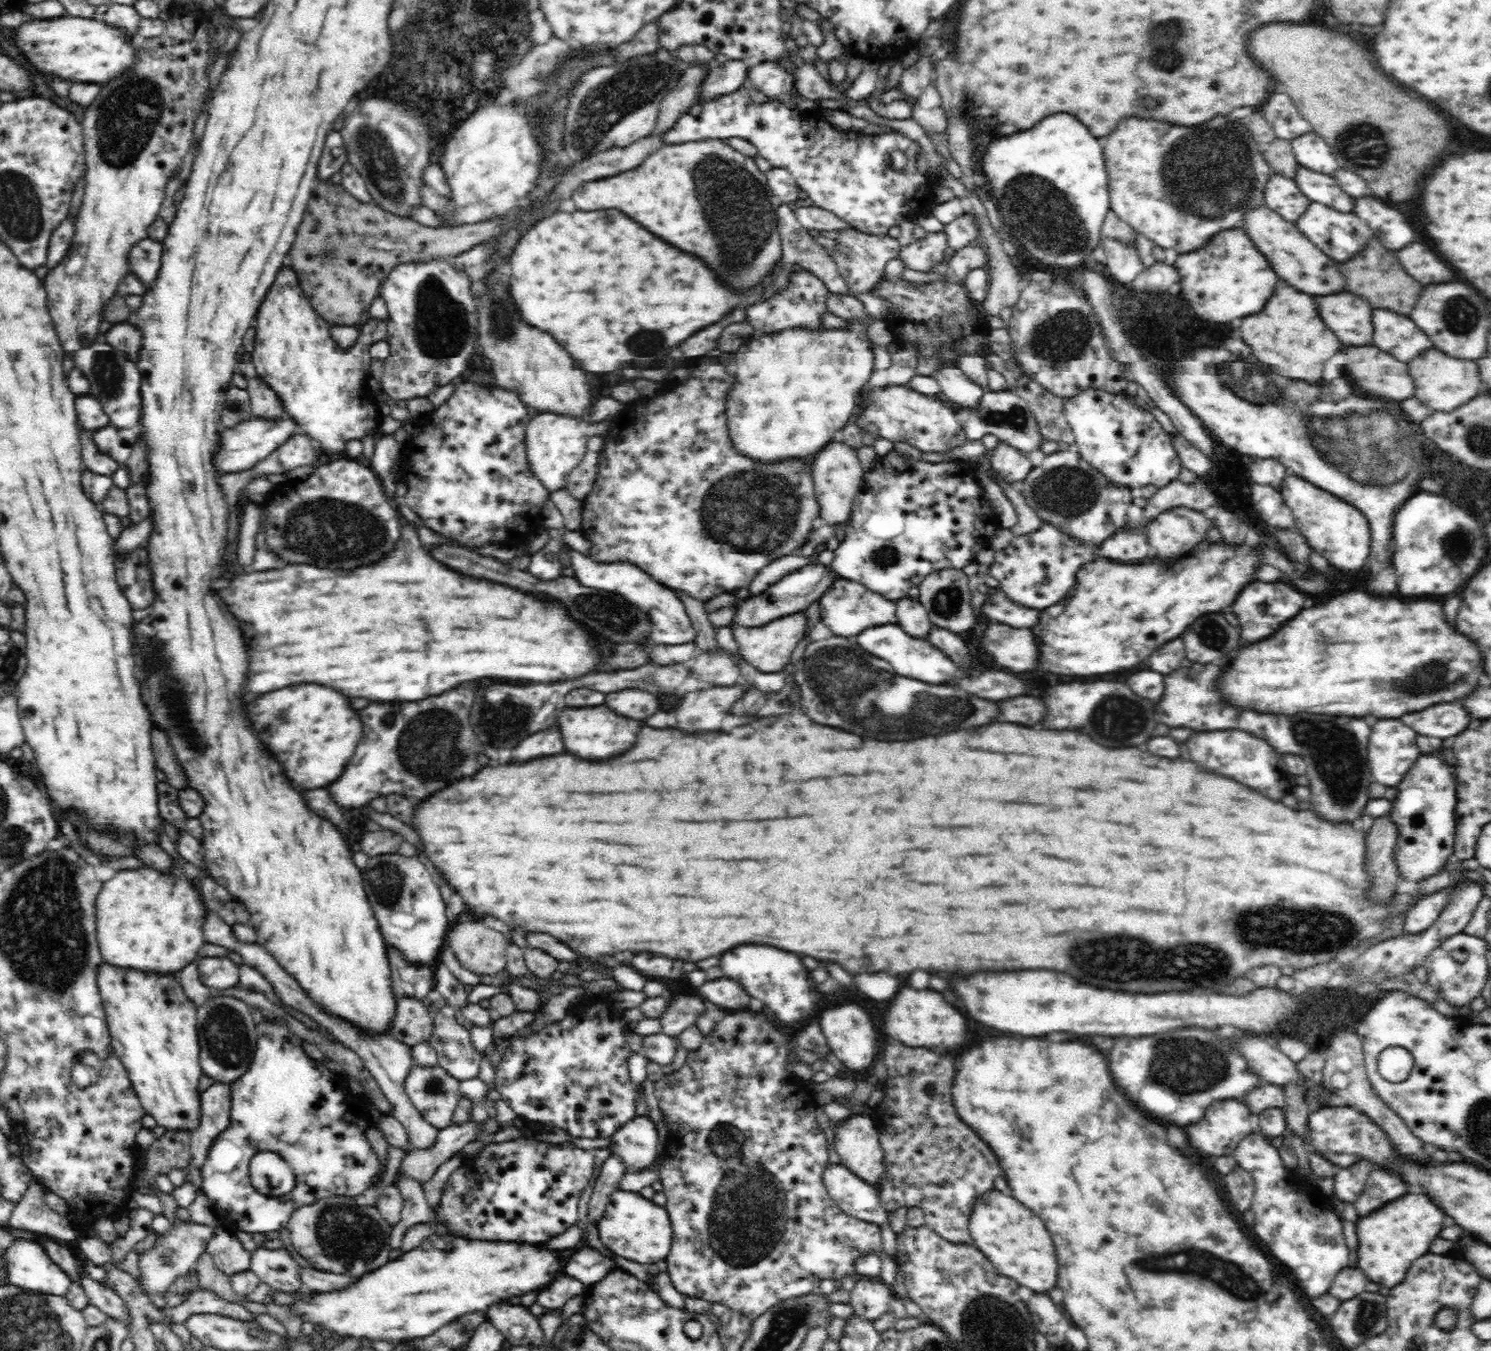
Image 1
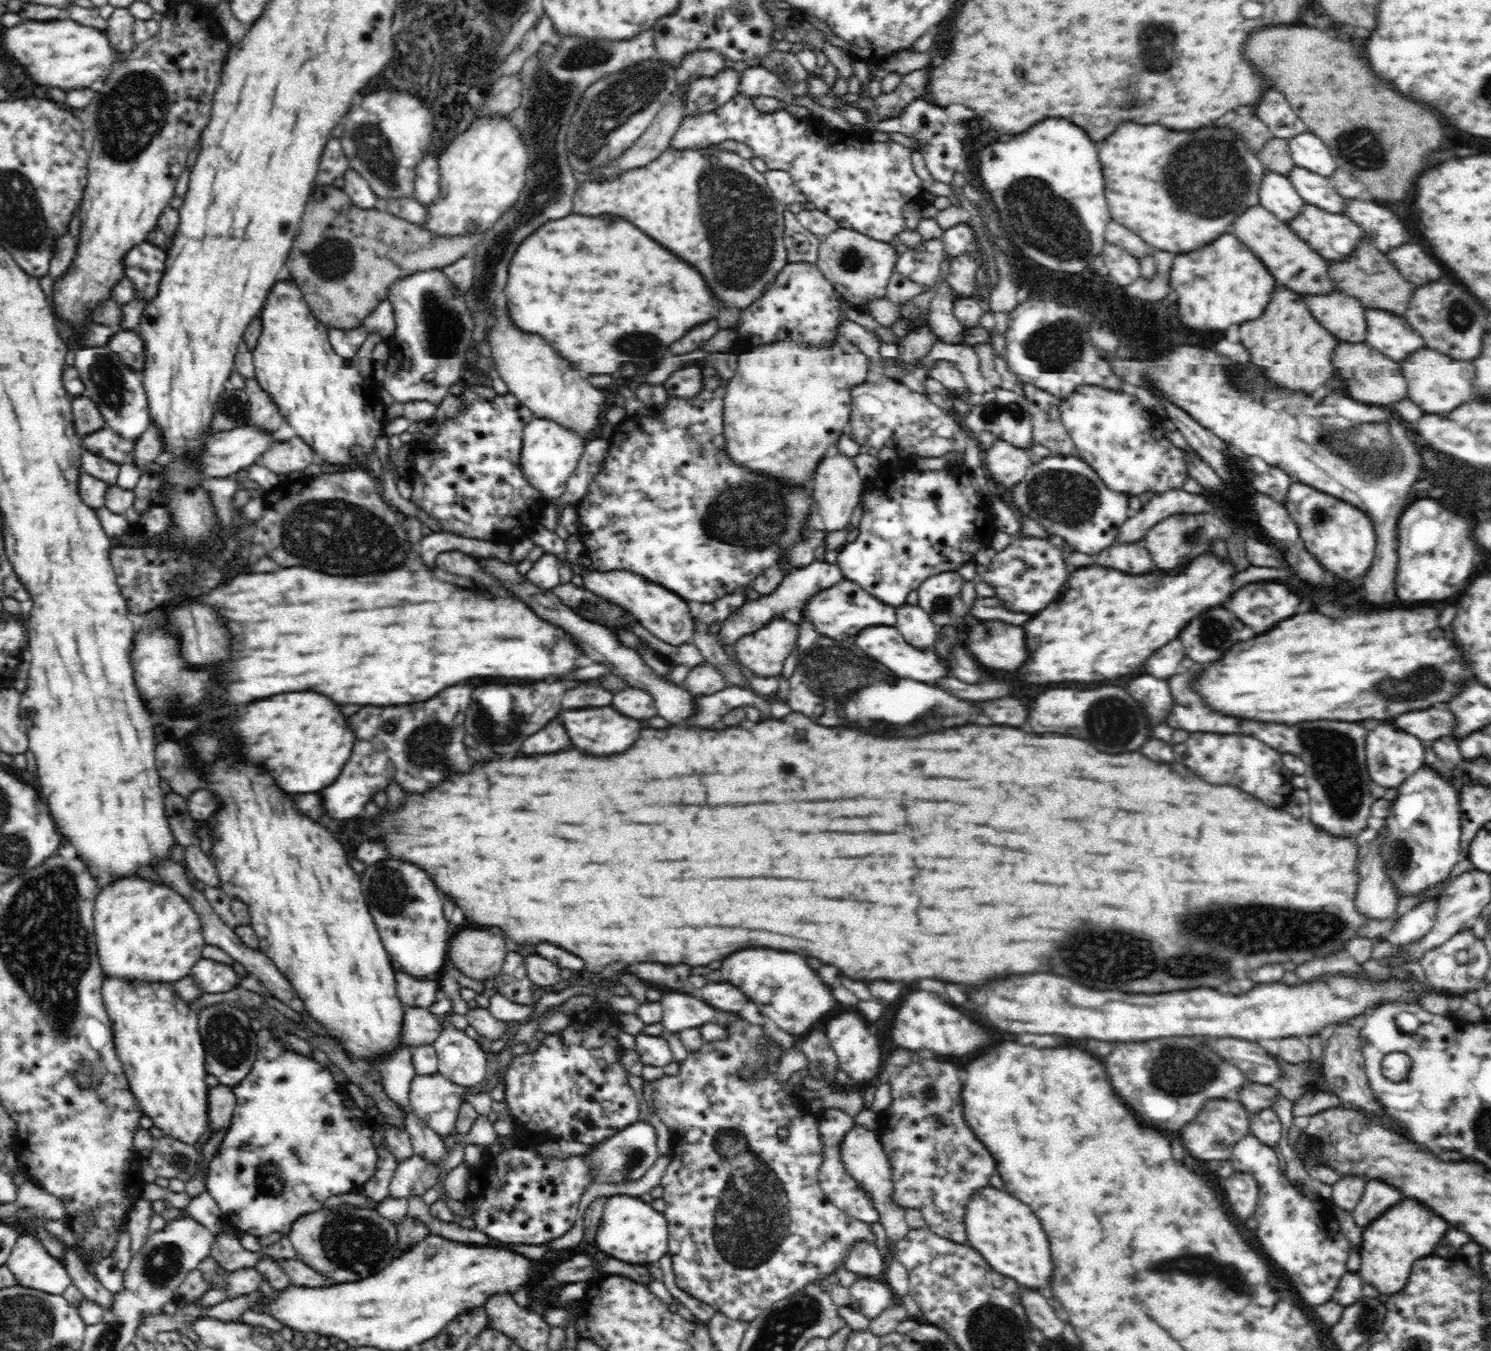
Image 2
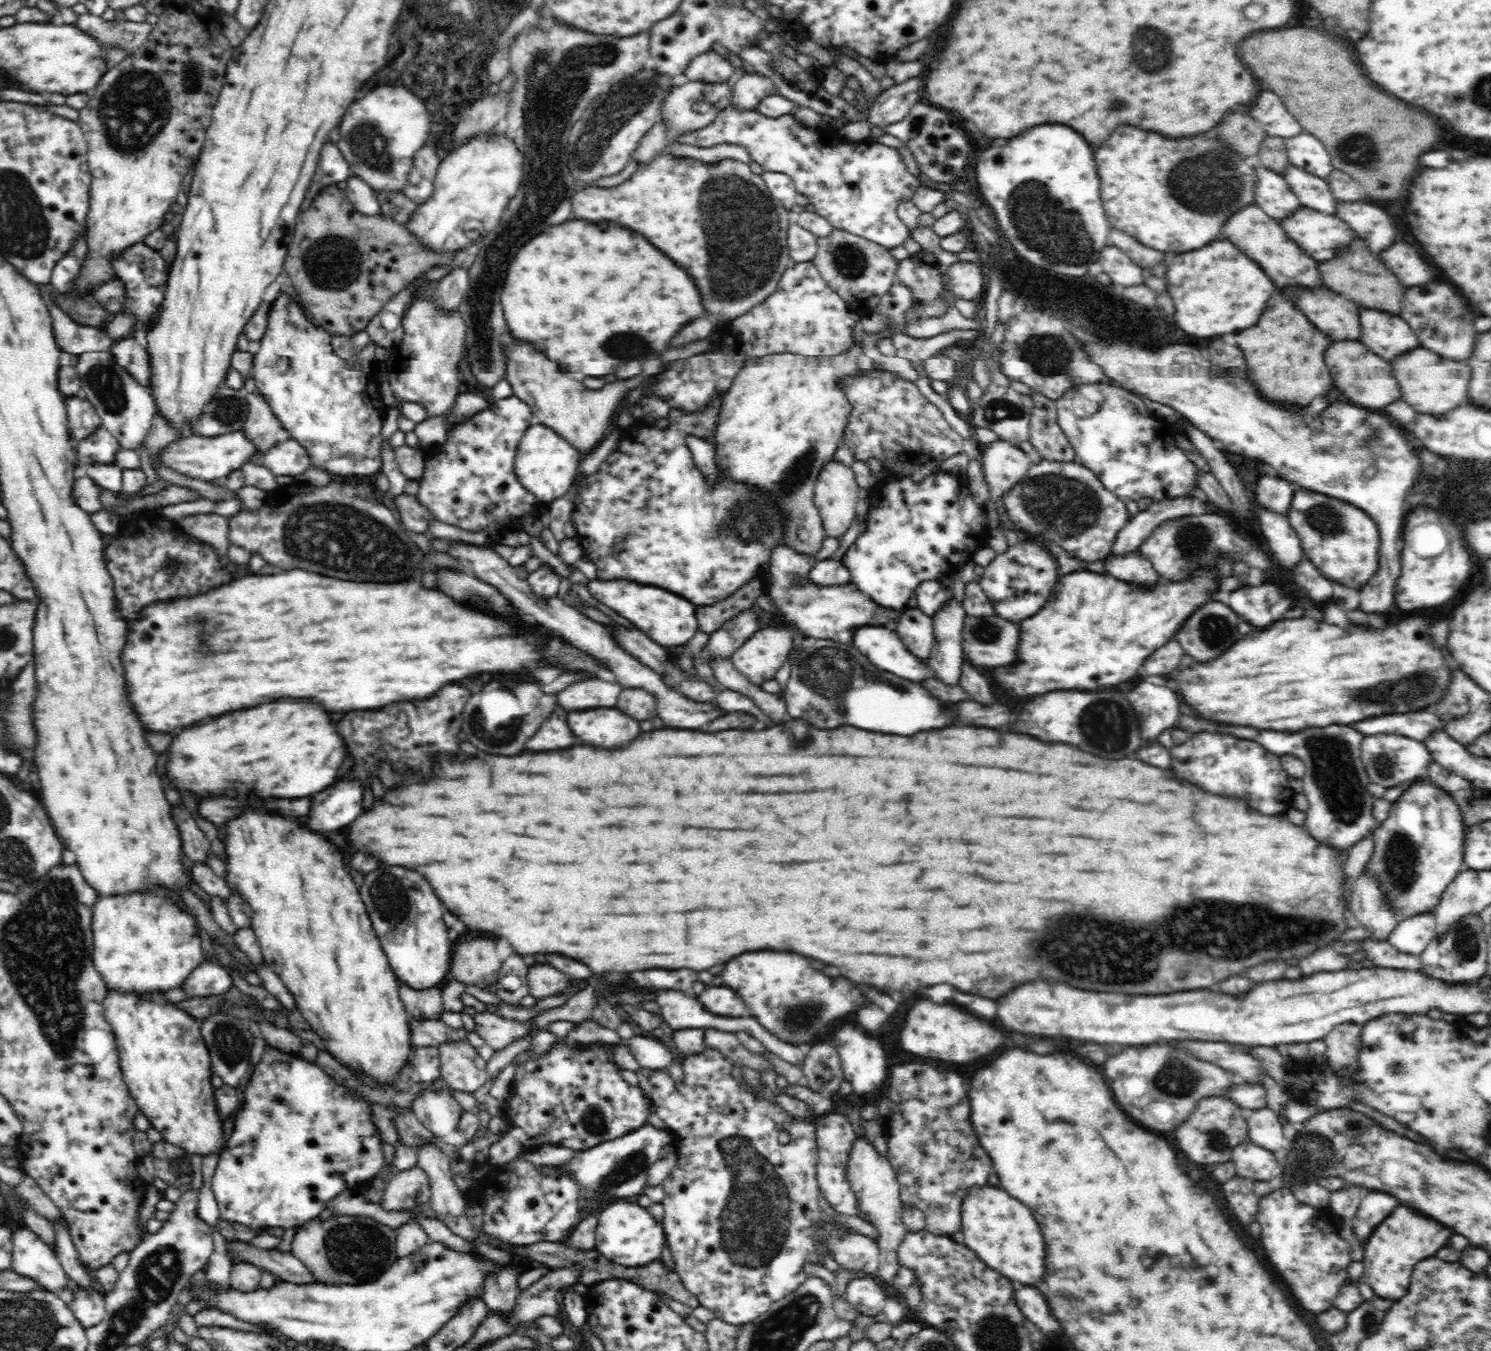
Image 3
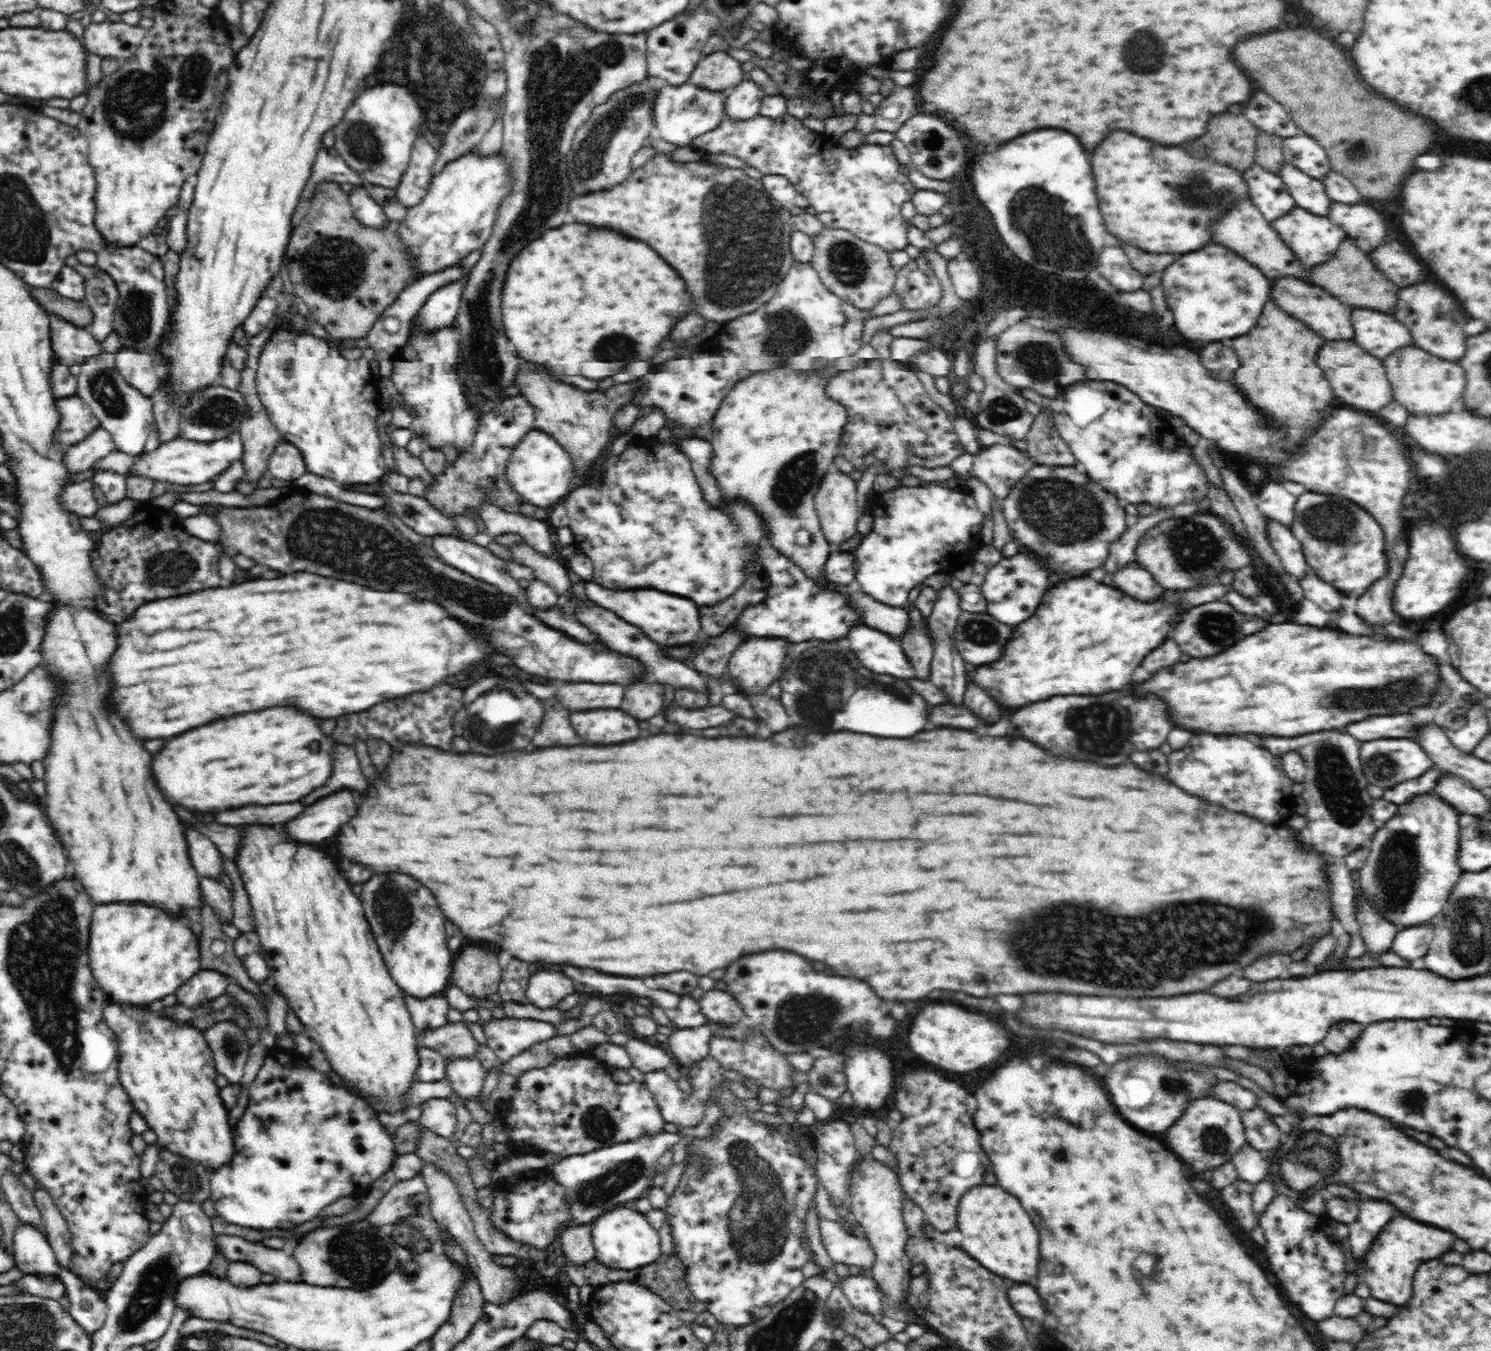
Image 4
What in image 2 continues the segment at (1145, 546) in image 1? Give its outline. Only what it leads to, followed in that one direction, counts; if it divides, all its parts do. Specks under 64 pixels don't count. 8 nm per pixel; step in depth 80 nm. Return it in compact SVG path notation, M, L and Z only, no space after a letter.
M1116 542L1092 556L1092 560L1104 564L1104 568L1120 568L1120 572L1148 572L1148 568L1154 568L1154 560L1148 549L1136 543L1120 545Z

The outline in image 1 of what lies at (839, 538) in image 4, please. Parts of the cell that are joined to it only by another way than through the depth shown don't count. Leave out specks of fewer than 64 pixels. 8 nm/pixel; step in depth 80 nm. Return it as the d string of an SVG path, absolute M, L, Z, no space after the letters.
M842 441L829 442L812 458L810 471L814 483L814 497L818 501L819 515L824 518L827 525L843 525L851 516L854 499L862 486L864 476L856 452Z

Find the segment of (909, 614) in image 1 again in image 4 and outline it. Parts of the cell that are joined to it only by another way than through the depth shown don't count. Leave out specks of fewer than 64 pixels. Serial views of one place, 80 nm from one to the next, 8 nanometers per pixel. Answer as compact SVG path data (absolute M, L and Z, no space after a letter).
M924 628L906 634L906 638L902 640L902 648L904 652L908 652L908 660L912 660L912 668L916 668L916 679L928 681L934 648Z

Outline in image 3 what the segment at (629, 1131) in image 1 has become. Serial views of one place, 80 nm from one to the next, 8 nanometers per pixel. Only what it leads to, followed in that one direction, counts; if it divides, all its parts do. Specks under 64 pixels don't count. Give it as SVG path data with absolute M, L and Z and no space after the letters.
M644 1125L642 1128L626 1133L624 1136L616 1137L611 1141L604 1141L600 1146L589 1150L577 1152L569 1162L566 1162L567 1174L572 1176L579 1184L579 1211L582 1217L594 1211L600 1212L608 1204L616 1200L635 1200L643 1194L648 1187L648 1169L652 1164L661 1160L661 1151L666 1146L673 1146L674 1134L671 1131L658 1130L654 1126Z

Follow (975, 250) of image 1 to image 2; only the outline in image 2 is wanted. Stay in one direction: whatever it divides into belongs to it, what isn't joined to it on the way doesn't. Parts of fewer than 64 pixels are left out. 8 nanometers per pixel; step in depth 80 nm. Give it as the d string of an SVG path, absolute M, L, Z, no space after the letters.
M965 253L951 260L947 280L960 298L976 298L976 292L980 288L980 282L976 278L978 269L976 260Z

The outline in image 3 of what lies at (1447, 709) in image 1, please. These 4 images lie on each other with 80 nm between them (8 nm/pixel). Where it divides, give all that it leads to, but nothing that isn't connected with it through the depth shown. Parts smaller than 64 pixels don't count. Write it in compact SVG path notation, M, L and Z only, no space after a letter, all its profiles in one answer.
M1414 711L1396 716L1379 716L1368 718L1352 724L1362 735L1377 735L1378 733L1396 733L1413 740L1424 741L1432 730L1442 729L1442 721L1427 711Z

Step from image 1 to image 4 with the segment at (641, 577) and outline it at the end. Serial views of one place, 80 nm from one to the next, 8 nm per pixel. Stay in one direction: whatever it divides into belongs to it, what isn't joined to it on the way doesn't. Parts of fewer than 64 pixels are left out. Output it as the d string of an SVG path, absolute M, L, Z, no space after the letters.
M585 582L586 598L600 607L616 612L616 615L646 632L646 636L662 647L683 647L703 638L699 606L690 599L656 592L656 590L620 590L604 588L603 585Z

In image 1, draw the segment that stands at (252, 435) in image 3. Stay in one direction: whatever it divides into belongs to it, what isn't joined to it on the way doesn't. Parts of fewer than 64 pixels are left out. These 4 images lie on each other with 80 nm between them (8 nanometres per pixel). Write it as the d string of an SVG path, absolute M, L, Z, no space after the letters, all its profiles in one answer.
M247 378L246 390L250 397L251 412L254 418L278 420L286 416L278 395L262 379Z

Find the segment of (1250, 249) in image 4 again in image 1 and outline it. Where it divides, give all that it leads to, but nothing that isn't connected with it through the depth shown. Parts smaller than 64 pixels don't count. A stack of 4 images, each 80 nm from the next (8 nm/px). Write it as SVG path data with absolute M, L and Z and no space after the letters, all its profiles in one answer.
M1265 204L1256 208L1256 212L1248 214L1250 214L1248 220L1244 220L1240 229L1252 232L1248 239L1252 240L1256 248L1264 250L1262 255L1272 260L1272 268L1276 268L1276 274L1282 280L1288 280L1294 288L1300 288L1300 292L1312 292L1314 296L1326 296L1330 292L1344 288L1344 278L1338 270L1338 264L1332 258L1328 258L1324 252L1320 252L1310 239L1300 232L1296 224L1284 220Z

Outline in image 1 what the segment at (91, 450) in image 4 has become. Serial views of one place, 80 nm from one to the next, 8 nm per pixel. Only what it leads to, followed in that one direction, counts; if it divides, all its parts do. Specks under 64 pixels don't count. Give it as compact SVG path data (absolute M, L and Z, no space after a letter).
M108 425L96 429L92 434L92 441L98 450L112 457L116 462L124 464L132 454L133 446L137 440L136 429L120 430Z

